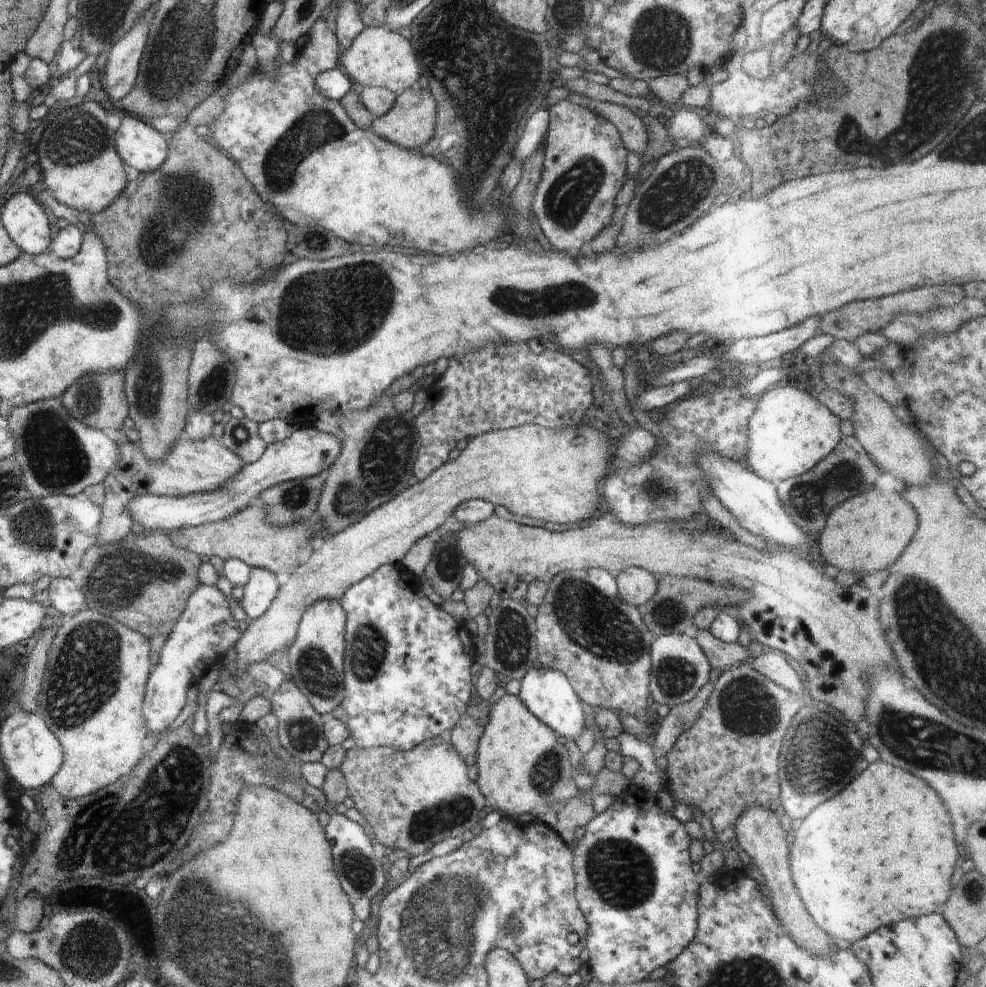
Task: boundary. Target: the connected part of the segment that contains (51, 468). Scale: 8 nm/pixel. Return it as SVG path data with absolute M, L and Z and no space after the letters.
M42 400L10 409L7 418L17 442L15 459L20 464L24 484L34 498L48 495L81 496L86 487L102 483L120 460L116 441L98 428L84 426L69 416L60 400Z

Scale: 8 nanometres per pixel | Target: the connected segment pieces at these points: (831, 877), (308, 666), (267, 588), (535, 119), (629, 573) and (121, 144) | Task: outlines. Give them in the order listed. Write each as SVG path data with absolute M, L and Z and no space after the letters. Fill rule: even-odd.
M874 762L858 774L852 786L848 784L840 794L816 806L798 826L795 824L789 838L789 867L794 886L808 914L835 941L848 940L851 944L870 934L878 924L936 913L950 896L950 878L959 856L950 814L926 782L904 770L900 772L897 767L894 770L888 764ZM882 782L892 782L892 786L870 788Z
M320 600L306 608L298 623L296 640L289 648L289 678L308 698L310 706L325 719L344 700L344 647L346 613L339 600Z
M251 567L248 582L238 590L241 601L241 614L250 618L260 618L278 592L278 581L275 573L260 567Z
M546 109L536 110L528 118L524 132L521 132L520 140L516 144L516 158L522 158L526 162L540 150L540 146L544 148L549 126L550 112Z
M630 567L615 576L620 598L639 607L658 592L658 577L640 567Z
M126 114L115 131L115 147L122 162L132 170L156 170L167 157L167 142L161 132L138 117Z

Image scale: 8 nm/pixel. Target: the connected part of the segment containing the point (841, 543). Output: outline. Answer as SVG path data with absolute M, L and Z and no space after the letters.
M872 488L864 494L848 498L846 502L834 508L834 512L828 516L826 528L819 536L813 554L821 565L831 564L838 570L850 570L850 573L857 576L862 576L860 572L878 572L894 562L894 558L914 536L916 526L916 510L910 504L906 504L900 492L882 494L880 488Z

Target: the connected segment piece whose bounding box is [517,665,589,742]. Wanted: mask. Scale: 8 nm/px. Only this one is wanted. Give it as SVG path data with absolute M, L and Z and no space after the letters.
M540 665L528 670L526 676L520 680L520 694L517 696L540 722L551 728L558 736L564 736L576 742L576 738L589 724L580 698L574 692L570 681L558 670Z

